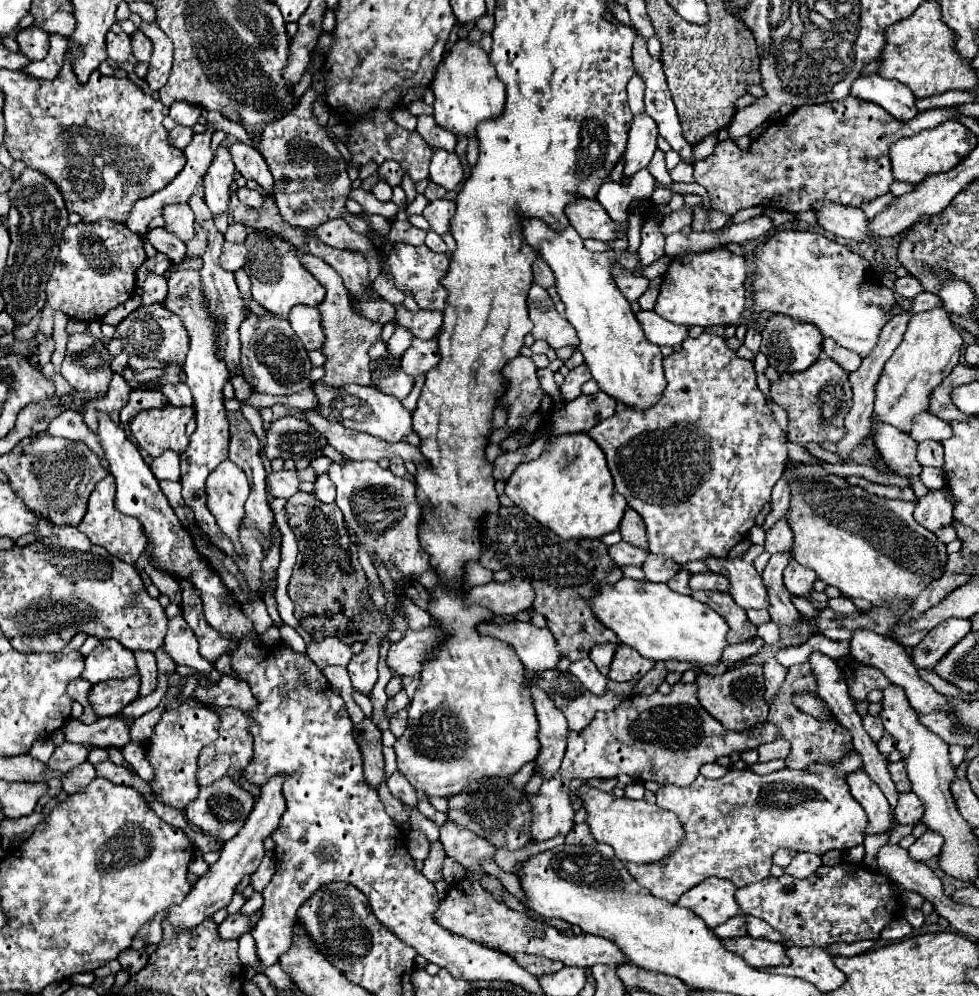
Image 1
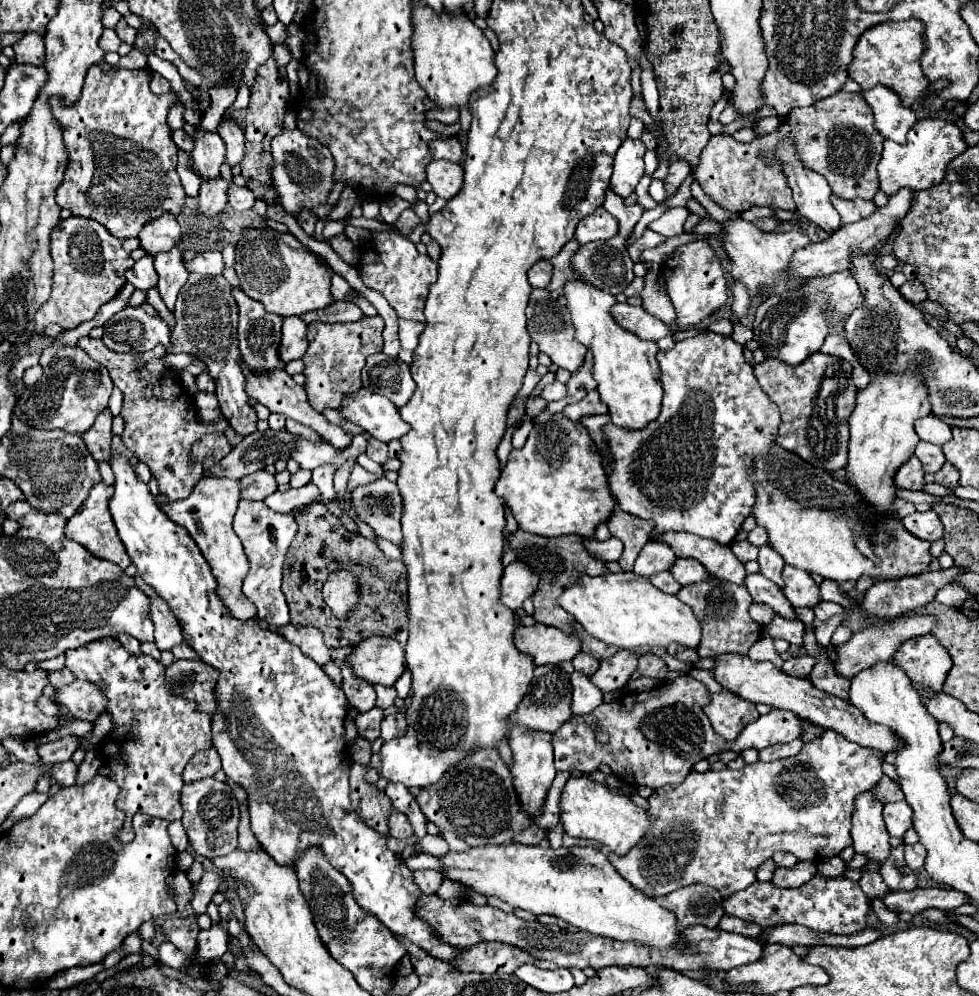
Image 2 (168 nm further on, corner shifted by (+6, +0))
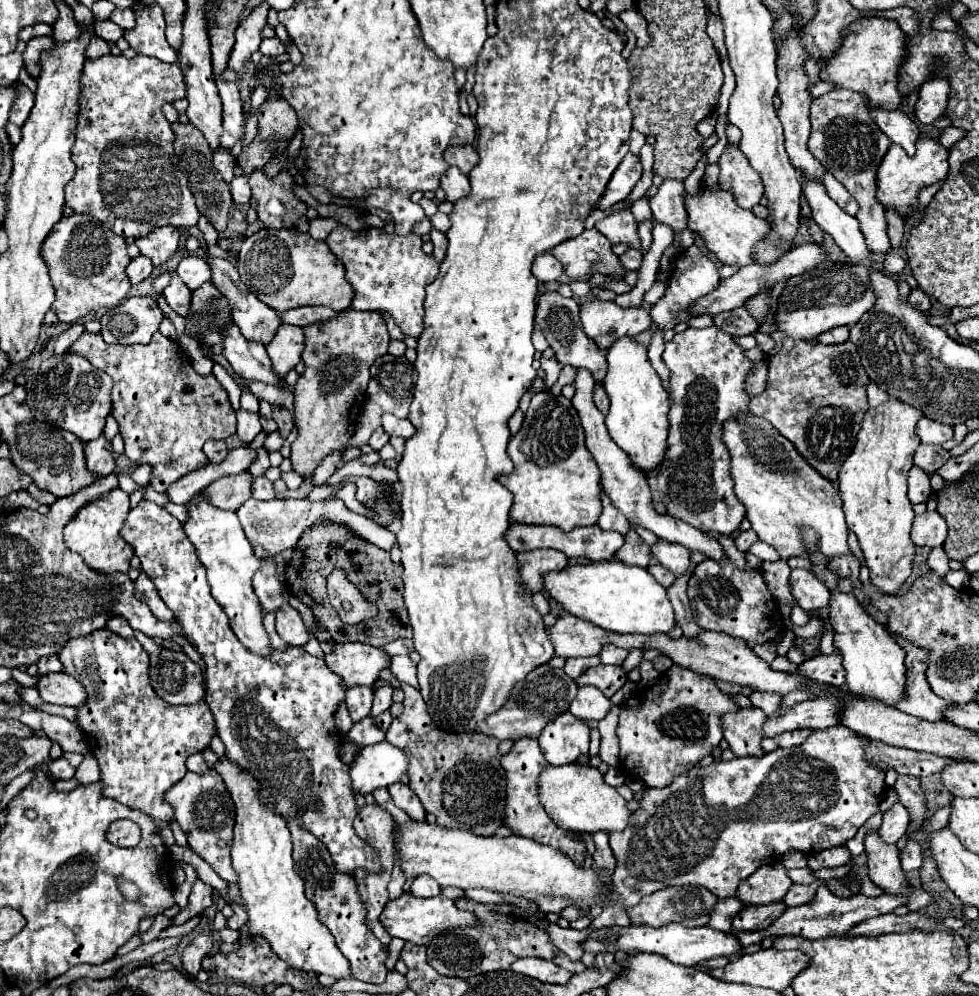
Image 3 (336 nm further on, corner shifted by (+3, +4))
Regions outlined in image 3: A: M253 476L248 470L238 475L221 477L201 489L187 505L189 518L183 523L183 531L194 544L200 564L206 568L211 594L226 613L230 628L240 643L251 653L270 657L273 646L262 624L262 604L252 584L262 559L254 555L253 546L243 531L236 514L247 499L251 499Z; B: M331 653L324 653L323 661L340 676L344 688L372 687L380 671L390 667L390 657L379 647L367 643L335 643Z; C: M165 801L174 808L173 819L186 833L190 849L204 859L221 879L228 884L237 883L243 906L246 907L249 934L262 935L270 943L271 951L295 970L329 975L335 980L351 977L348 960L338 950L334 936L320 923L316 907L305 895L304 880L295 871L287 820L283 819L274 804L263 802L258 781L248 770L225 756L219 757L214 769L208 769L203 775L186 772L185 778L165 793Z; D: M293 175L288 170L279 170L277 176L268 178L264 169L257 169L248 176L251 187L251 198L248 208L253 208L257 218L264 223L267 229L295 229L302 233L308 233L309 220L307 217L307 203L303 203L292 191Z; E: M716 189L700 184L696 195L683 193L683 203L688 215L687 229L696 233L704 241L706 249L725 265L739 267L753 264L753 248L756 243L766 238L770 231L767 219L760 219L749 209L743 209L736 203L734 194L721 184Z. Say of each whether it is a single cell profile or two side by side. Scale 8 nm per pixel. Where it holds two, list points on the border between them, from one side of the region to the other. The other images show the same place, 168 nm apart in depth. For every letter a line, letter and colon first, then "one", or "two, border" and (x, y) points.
A: two, border (199, 494), (201, 493), (215, 506), (235, 511)
B: one
C: two, border (213, 769), (221, 776), (221, 781), (233, 803), (234, 823), (230, 862), (237, 882)
D: one
E: one

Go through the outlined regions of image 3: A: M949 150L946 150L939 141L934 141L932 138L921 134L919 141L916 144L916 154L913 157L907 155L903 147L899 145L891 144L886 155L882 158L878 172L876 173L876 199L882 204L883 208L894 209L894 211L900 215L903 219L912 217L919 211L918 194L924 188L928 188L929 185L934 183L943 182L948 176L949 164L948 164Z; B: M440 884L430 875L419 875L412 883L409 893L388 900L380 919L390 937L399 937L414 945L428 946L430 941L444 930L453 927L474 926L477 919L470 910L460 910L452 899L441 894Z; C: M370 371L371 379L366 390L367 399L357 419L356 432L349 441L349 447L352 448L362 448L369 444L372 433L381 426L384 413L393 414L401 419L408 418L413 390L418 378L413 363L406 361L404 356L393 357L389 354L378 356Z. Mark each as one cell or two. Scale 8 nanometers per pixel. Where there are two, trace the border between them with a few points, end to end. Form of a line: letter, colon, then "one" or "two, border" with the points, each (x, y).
A: one
B: two, border (409, 893), (420, 898), (429, 898), (441, 894)
C: one

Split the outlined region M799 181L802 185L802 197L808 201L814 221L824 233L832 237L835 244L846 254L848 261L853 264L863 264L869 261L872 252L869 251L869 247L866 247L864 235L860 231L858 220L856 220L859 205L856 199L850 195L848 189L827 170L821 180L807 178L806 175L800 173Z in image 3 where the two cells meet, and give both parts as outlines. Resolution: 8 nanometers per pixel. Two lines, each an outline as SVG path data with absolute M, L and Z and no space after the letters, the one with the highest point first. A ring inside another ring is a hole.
M825 170L823 177L821 177L821 181L826 187L828 196L830 196L841 209L844 209L844 211L852 215L852 217L857 216L859 205L841 181L838 181L838 179L827 170Z
M800 173L799 181L802 185L802 197L808 201L814 221L824 233L832 237L835 244L846 254L848 261L853 264L869 261L872 252L866 247L856 216L846 213L828 196L821 180L807 178Z

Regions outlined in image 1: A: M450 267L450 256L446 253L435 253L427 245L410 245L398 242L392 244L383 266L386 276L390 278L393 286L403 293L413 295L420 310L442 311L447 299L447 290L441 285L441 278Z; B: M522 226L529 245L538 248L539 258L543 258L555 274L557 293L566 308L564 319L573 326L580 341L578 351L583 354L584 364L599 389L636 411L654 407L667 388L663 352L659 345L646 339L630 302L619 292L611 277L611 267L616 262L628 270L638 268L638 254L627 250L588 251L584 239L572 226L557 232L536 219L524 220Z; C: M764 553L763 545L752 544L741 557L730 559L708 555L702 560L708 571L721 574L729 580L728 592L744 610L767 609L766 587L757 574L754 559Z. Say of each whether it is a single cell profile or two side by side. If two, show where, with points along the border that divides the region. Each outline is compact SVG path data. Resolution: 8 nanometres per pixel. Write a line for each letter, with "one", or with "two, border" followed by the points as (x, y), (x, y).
A: one
B: one
C: one

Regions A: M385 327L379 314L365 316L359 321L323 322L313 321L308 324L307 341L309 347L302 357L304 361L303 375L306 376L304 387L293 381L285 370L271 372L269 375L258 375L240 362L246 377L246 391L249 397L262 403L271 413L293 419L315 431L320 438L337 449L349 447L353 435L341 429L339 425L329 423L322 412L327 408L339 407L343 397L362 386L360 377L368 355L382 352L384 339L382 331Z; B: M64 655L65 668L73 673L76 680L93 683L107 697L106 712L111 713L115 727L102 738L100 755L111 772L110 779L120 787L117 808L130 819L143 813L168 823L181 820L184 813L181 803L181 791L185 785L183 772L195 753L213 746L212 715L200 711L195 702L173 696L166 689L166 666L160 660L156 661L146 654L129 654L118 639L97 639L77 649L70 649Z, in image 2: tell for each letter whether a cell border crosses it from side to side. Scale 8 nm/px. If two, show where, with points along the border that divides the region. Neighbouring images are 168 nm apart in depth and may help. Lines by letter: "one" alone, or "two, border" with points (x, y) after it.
A: two, border (304, 387), (308, 402), (321, 412)
B: one

